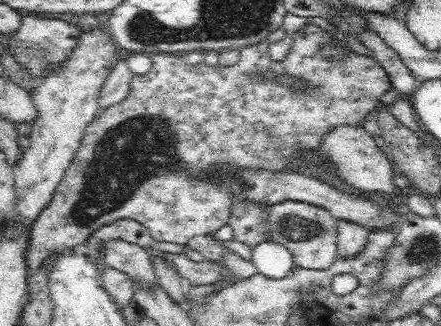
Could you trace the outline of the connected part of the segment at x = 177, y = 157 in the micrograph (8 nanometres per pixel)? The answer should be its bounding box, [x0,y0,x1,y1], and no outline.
[26,25,393,275]

